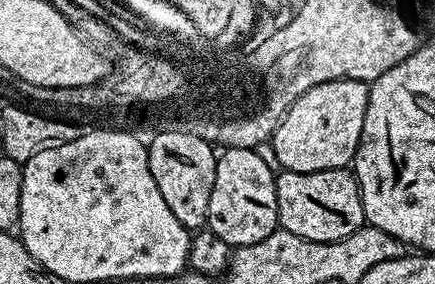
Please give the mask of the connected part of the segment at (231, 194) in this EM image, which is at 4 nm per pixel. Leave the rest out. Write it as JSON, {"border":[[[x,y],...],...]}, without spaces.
{"border":[[[227,148],[218,155],[215,166],[215,186],[211,186],[211,206],[209,207],[208,231],[219,234],[223,242],[231,246],[263,242],[267,234],[278,231],[277,223],[277,177],[274,169],[269,169],[270,161],[261,157],[260,151],[251,148]]]}

